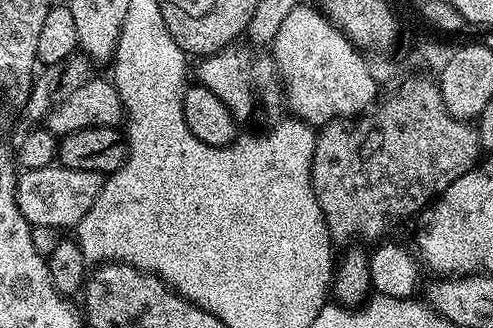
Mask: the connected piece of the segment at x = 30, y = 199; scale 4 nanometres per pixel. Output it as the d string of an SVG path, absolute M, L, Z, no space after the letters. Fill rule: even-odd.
M53 166L42 170L25 169L16 184L16 201L19 210L32 227L46 226L63 230L74 228L86 216L101 190L104 178L96 171L70 170L63 166Z

